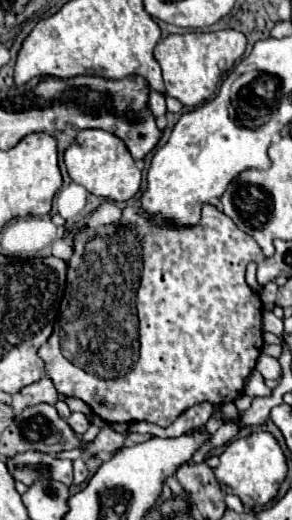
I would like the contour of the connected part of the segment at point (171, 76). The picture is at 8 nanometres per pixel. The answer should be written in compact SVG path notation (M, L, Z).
M225 29L215 33L185 33L169 35L155 47L155 59L161 63L165 93L179 99L187 107L197 107L211 99L217 83L233 69L247 47L247 37L241 31Z

